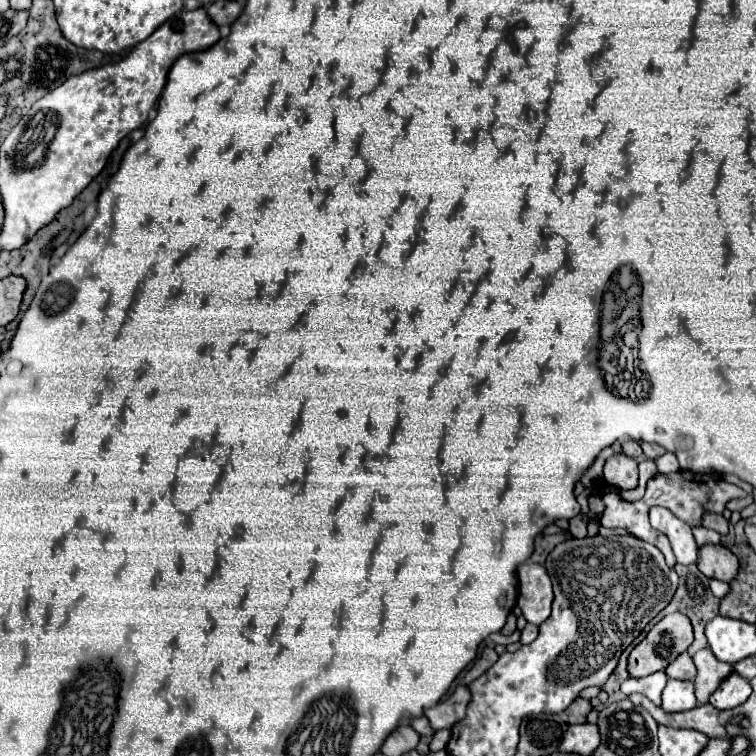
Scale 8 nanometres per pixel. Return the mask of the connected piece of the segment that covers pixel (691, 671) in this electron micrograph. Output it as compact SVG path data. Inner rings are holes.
M684 652L682 656L678 656L668 668L666 668L668 678L680 678L680 680L694 680L696 678L696 666L694 660L688 656L688 652Z

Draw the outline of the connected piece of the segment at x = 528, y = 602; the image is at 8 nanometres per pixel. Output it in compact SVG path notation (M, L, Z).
M524 562L518 566L518 606L530 624L540 626L550 616L550 606L554 600L552 580L544 566L534 562Z

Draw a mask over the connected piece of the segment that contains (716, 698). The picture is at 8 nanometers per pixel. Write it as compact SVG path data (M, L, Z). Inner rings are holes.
M732 672L720 686L718 690L710 696L710 704L718 710L728 710L728 708L736 708L742 702L746 702L752 694L752 686L746 678L742 678L740 674Z

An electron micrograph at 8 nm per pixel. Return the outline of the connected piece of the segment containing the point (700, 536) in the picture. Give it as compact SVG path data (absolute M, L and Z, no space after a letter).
M694 528L694 538L700 546L720 544L720 534L714 532L714 530L708 530L708 528Z

